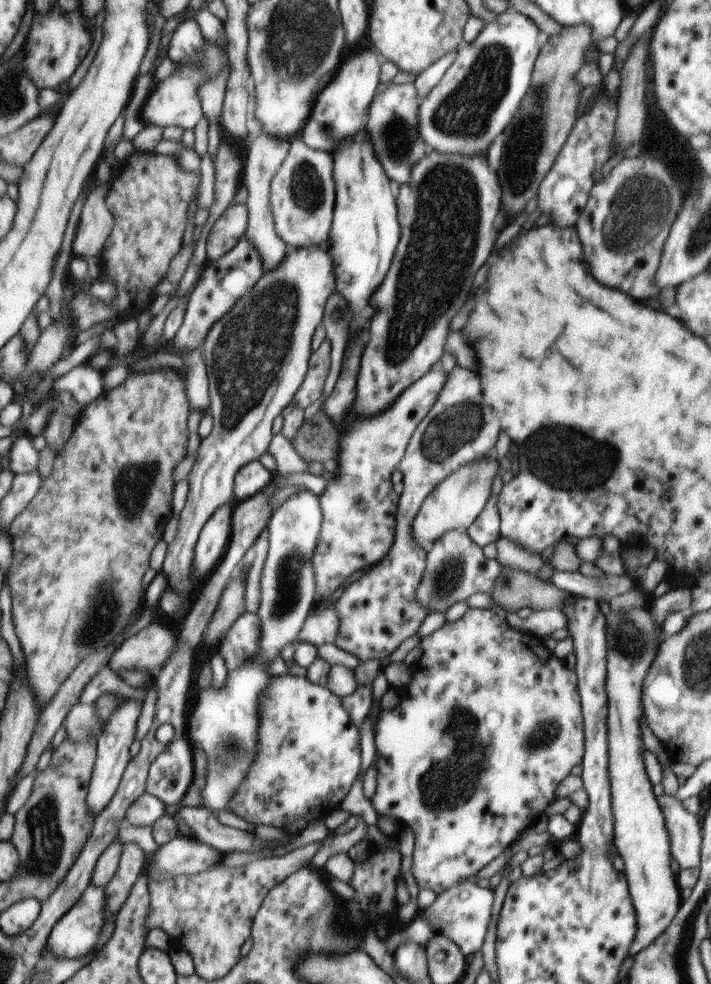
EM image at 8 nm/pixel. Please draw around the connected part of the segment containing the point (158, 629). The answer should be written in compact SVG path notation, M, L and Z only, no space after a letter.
M151 622L149 626L145 626L139 634L129 638L119 648L119 652L113 656L110 668L115 673L121 672L121 670L150 669L156 676L161 671L161 668L165 666L167 660L171 660L171 656L175 652L175 646L177 646L177 634L169 626L165 626L165 624Z

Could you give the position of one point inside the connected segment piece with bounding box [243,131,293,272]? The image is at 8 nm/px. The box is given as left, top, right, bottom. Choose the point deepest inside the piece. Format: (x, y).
(265, 155)

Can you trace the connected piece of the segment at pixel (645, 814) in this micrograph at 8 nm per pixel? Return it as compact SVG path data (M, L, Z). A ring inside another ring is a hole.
M644 606L630 608L619 612L610 610L607 616L607 700L611 700L611 720L607 720L607 732L611 732L611 792L615 792L615 848L625 862L627 884L631 884L631 900L635 900L635 912L639 912L639 930L637 938L630 946L629 954L634 956L643 948L649 946L667 930L667 924L681 907L677 900L677 886L673 882L673 874L669 870L669 838L665 832L665 818L661 808L653 798L649 777L645 776L644 754L639 740L639 714L641 714L641 680L649 668L660 643L657 626L653 624L651 614L641 610Z

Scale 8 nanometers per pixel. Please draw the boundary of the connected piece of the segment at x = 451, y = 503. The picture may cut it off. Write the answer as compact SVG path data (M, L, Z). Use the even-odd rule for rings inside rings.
M490 455L483 460L475 460L457 468L441 483L437 483L423 500L421 510L415 515L413 522L415 544L419 544L427 552L435 540L445 535L447 531L455 529L466 531L485 506L492 482L499 474L499 470L500 462L495 456Z

